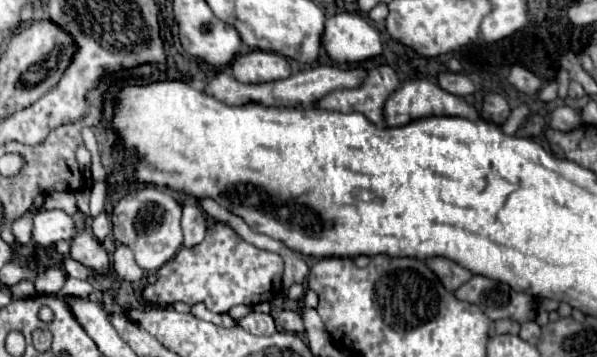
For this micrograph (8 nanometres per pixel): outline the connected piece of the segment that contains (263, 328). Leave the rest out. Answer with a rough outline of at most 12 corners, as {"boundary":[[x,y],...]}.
{"boundary":[[249,312],[237,324],[249,334],[273,334],[269,314]]}

